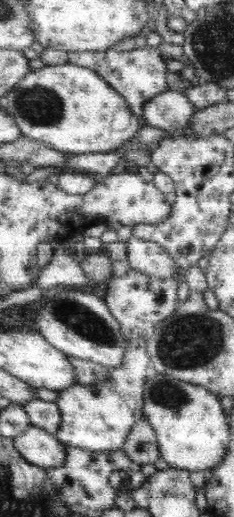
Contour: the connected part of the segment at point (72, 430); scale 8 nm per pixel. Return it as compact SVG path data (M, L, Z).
M181 268L176 275L164 279L145 275L137 269L111 278L104 302L119 323L125 342L128 342L124 344L124 359L118 367L107 368L106 377L97 384L75 383L58 391L54 403L59 407L61 422L55 435L61 442L93 452L122 450L131 427L143 418L145 370L151 362L146 351L149 337L157 323L175 312L177 288L181 282L185 282Z

